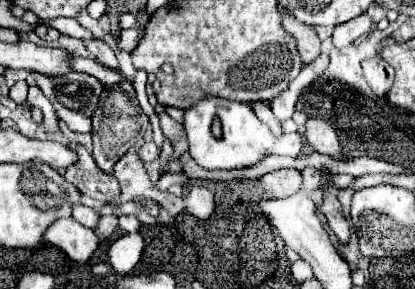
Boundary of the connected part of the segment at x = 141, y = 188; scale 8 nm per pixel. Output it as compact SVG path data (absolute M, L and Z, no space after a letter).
M127 152L115 164L113 176L119 180L121 187L121 198L117 198L115 204L137 202L137 200L153 200L161 208L169 210L173 216L177 216L183 210L183 198L177 198L169 192L161 192L153 182L149 182L145 164L137 154Z

